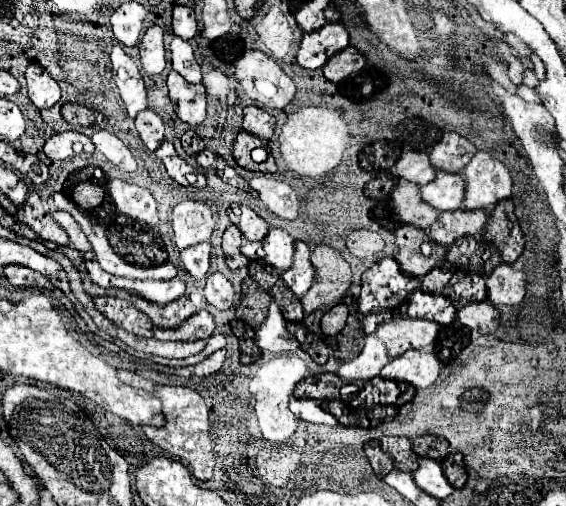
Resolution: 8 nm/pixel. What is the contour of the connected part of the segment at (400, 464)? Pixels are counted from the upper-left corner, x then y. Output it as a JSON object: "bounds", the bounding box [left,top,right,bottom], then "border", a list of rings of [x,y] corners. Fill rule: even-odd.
{"bounds":[382,437,418,471],"border":[[[382,437],[382,449],[394,459],[394,467],[402,471],[416,471],[418,455],[412,449],[412,441],[408,437]]]}

